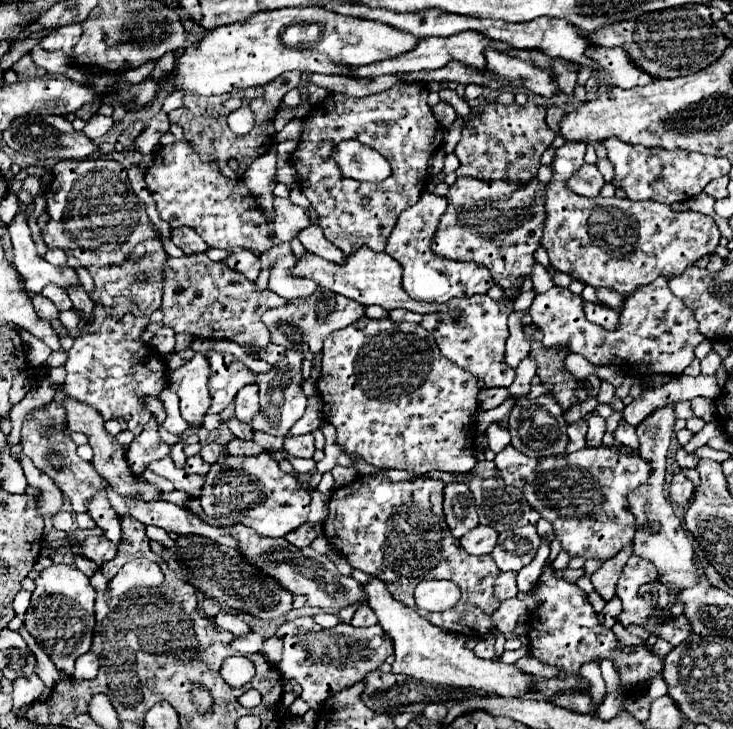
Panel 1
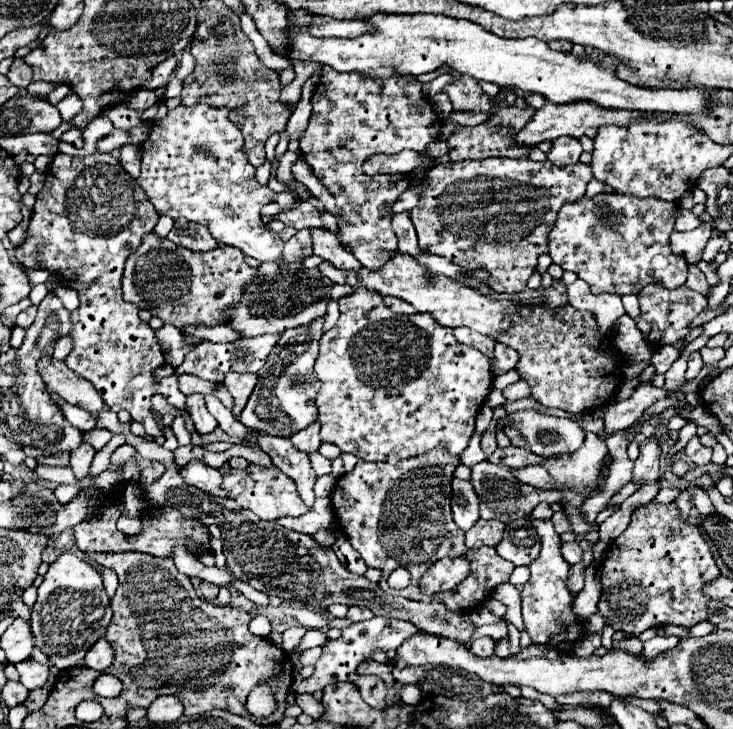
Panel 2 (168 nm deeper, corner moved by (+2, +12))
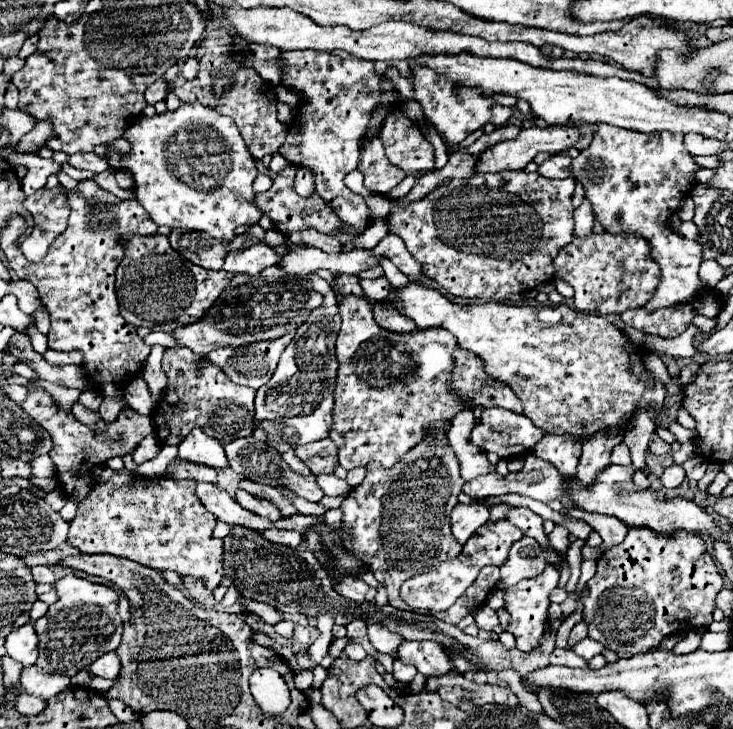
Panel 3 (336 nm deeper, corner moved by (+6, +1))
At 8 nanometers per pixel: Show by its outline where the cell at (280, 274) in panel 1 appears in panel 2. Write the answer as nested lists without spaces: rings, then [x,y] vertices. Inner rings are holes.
[[[177,106],[169,110],[165,120],[153,124],[149,140],[141,146],[141,176],[137,182],[159,214],[203,224],[217,242],[235,246],[259,262],[283,264],[285,242],[265,228],[259,210],[269,202],[278,202],[283,211],[289,210],[295,199],[289,192],[275,193],[257,184],[255,168],[247,162],[241,146],[241,130],[229,120],[227,108]]]

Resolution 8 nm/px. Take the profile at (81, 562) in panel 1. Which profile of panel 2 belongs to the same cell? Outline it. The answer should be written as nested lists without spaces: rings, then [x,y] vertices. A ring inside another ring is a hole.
[[[95,566],[95,570],[103,576],[105,592],[109,597],[113,597],[119,584],[117,575],[105,566]]]

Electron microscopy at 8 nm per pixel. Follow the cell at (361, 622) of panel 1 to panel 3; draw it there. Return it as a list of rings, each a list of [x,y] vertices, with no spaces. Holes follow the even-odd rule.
[[[361,619],[351,621],[351,623],[347,625],[347,635],[349,635],[351,639],[363,639],[363,637],[367,637],[367,625],[365,625]]]

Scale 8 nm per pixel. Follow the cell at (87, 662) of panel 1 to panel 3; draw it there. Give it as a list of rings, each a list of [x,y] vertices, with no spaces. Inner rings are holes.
[[[113,651],[109,655],[101,655],[101,659],[97,659],[89,671],[97,677],[103,677],[103,679],[115,679],[121,671],[121,661],[119,661],[119,655]]]

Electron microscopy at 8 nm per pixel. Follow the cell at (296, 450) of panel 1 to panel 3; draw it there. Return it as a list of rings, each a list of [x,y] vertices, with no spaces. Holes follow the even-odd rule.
[[[323,439],[323,441],[315,441],[309,445],[297,447],[295,453],[315,475],[319,473],[331,475],[335,471],[335,465],[339,463],[337,445],[331,439]]]

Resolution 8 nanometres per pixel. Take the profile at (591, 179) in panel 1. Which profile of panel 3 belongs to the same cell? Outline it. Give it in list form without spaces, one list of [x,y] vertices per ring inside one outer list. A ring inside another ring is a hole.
[[[501,171],[501,173],[485,173],[485,175],[473,175],[469,179],[449,179],[441,183],[435,191],[431,191],[425,199],[411,203],[409,207],[401,209],[397,203],[391,203],[391,219],[389,219],[389,233],[403,239],[407,251],[413,255],[413,259],[421,265],[423,275],[437,281],[443,289],[447,289],[455,297],[463,299],[475,299],[475,301],[489,301],[489,299],[507,299],[513,293],[527,293],[543,283],[551,283],[555,279],[553,259],[559,255],[559,251],[571,243],[573,239],[573,203],[571,195],[575,189],[575,179],[545,179],[539,173],[527,173],[527,171]]]

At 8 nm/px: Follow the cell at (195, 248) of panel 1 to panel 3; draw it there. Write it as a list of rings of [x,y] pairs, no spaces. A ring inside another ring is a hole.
[[[173,229],[169,237],[171,237],[171,247],[179,251],[187,261],[213,271],[223,267],[225,255],[229,251],[243,249],[243,237],[235,237],[229,245],[223,245],[223,241],[217,241],[205,233],[187,231],[187,229]]]

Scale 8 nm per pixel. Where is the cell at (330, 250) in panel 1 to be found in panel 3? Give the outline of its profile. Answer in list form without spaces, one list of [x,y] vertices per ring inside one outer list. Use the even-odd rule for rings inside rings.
[[[341,275],[337,279],[339,283],[339,295],[355,295],[355,297],[363,297],[363,289],[359,285],[359,279],[353,275]]]

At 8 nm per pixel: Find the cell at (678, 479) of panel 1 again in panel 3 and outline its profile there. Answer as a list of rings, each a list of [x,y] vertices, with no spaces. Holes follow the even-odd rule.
[[[671,465],[671,467],[665,469],[665,473],[659,479],[661,479],[663,487],[675,489],[675,487],[679,487],[685,481],[685,469],[681,465]]]

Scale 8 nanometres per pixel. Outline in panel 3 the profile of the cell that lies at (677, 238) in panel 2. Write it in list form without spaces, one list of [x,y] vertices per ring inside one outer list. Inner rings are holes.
[[[605,123],[597,125],[591,145],[573,159],[573,179],[583,185],[593,215],[603,229],[613,235],[641,235],[649,243],[649,255],[659,265],[661,279],[653,299],[643,305],[647,313],[691,299],[703,287],[699,279],[701,247],[695,241],[675,237],[669,223],[681,201],[691,193],[697,169],[693,157],[685,151],[683,135],[669,131],[637,133]]]

